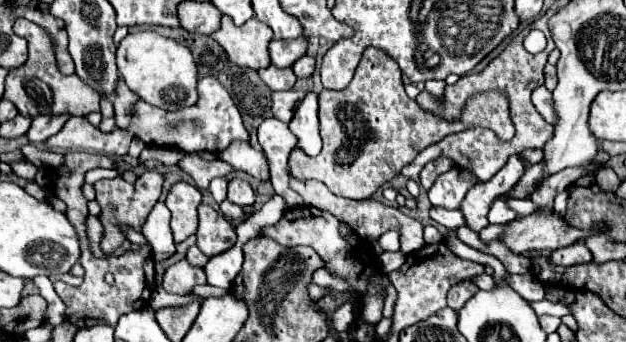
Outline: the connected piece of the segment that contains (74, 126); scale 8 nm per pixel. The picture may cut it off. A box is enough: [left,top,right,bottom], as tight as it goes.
[45,117,127,155]

